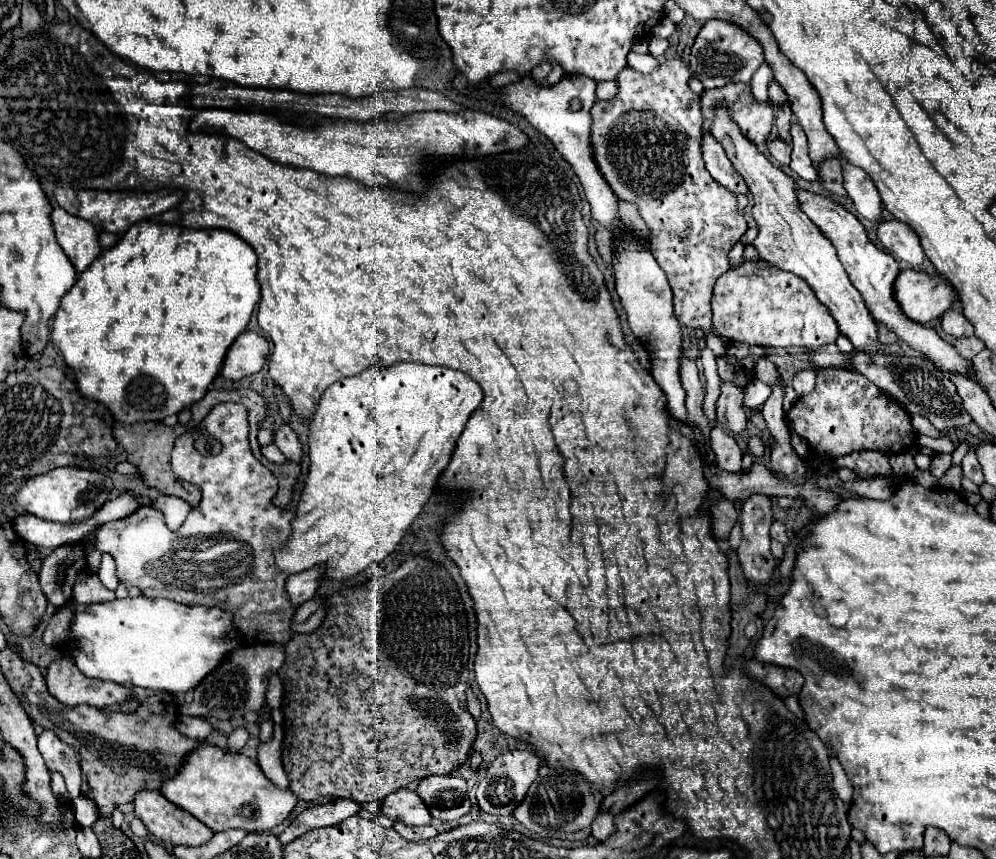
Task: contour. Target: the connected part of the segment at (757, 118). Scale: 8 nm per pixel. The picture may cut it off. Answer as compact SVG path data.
M737 82L737 84L727 84L723 88L715 88L715 90L705 90L701 94L701 108L703 108L703 118L705 124L711 122L711 114L713 114L713 106L717 102L725 102L731 118L739 124L741 132L755 144L761 144L767 140L771 128L773 128L773 104L767 102L759 102L755 100L751 86Z

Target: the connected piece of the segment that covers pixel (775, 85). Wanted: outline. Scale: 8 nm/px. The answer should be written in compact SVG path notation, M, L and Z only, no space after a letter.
M775 80L769 84L769 100L771 100L773 104L777 104L777 106L787 104L787 94L785 94L783 88L779 86L779 82L775 82Z

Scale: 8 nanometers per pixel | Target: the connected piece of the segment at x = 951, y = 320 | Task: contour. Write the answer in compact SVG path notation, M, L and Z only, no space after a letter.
M949 310L943 314L941 318L941 326L947 334L955 336L955 338L961 338L961 336L973 336L973 326L969 320L965 320L963 312L955 312L955 310Z

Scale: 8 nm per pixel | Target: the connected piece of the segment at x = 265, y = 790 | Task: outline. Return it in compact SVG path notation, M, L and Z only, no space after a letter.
M199 742L199 748L195 748L195 752L187 756L187 764L183 764L183 772L179 772L179 776L173 776L171 780L163 780L163 788L159 790L169 802L193 814L197 820L207 824L213 832L221 832L229 828L245 828L247 832L271 830L273 826L281 824L297 804L297 798L293 796L293 792L279 790L271 782L267 782L263 770L251 758L243 754L233 754L233 752L229 754L227 750L219 748L213 742Z

